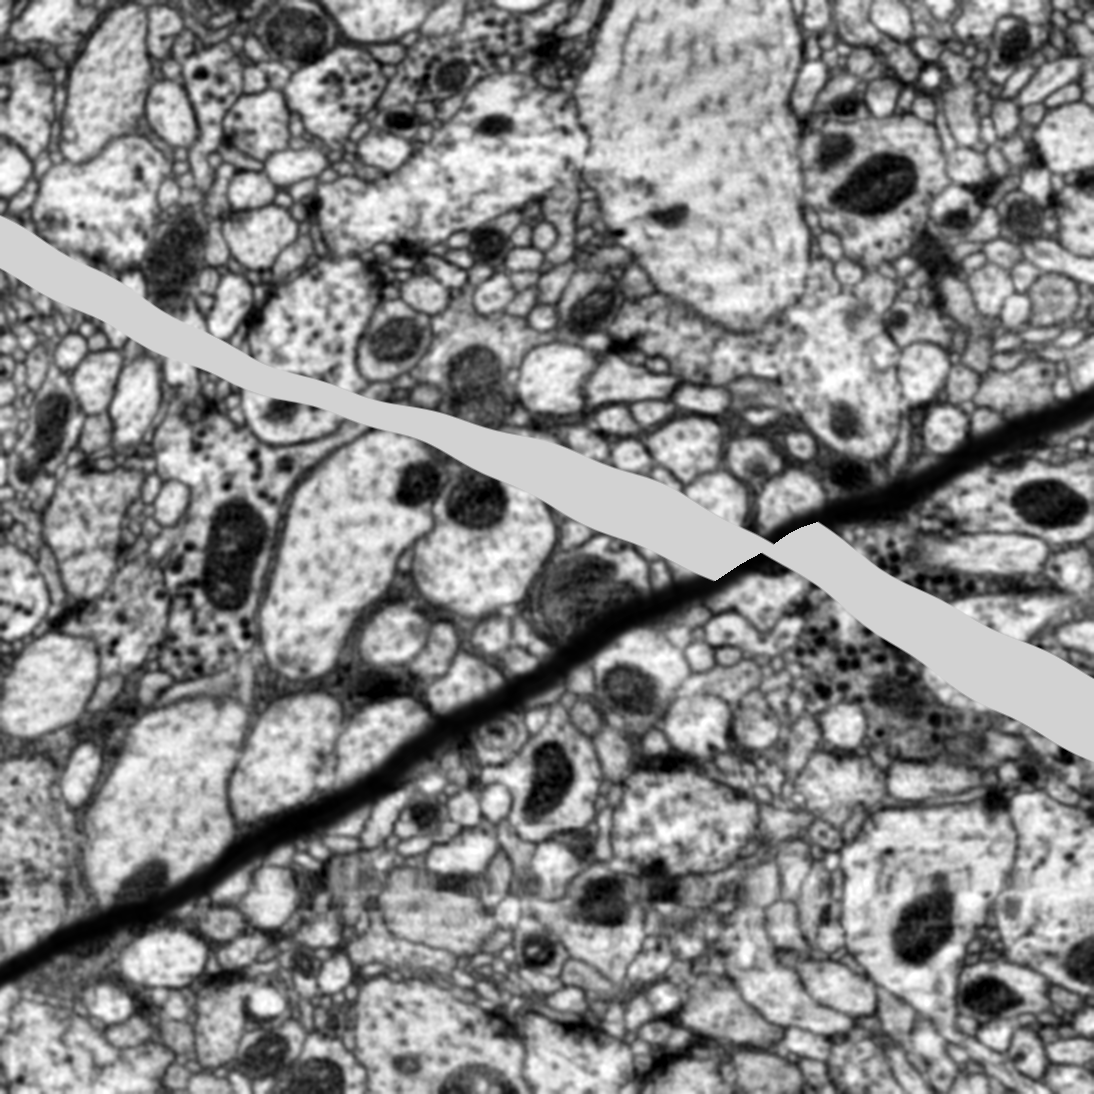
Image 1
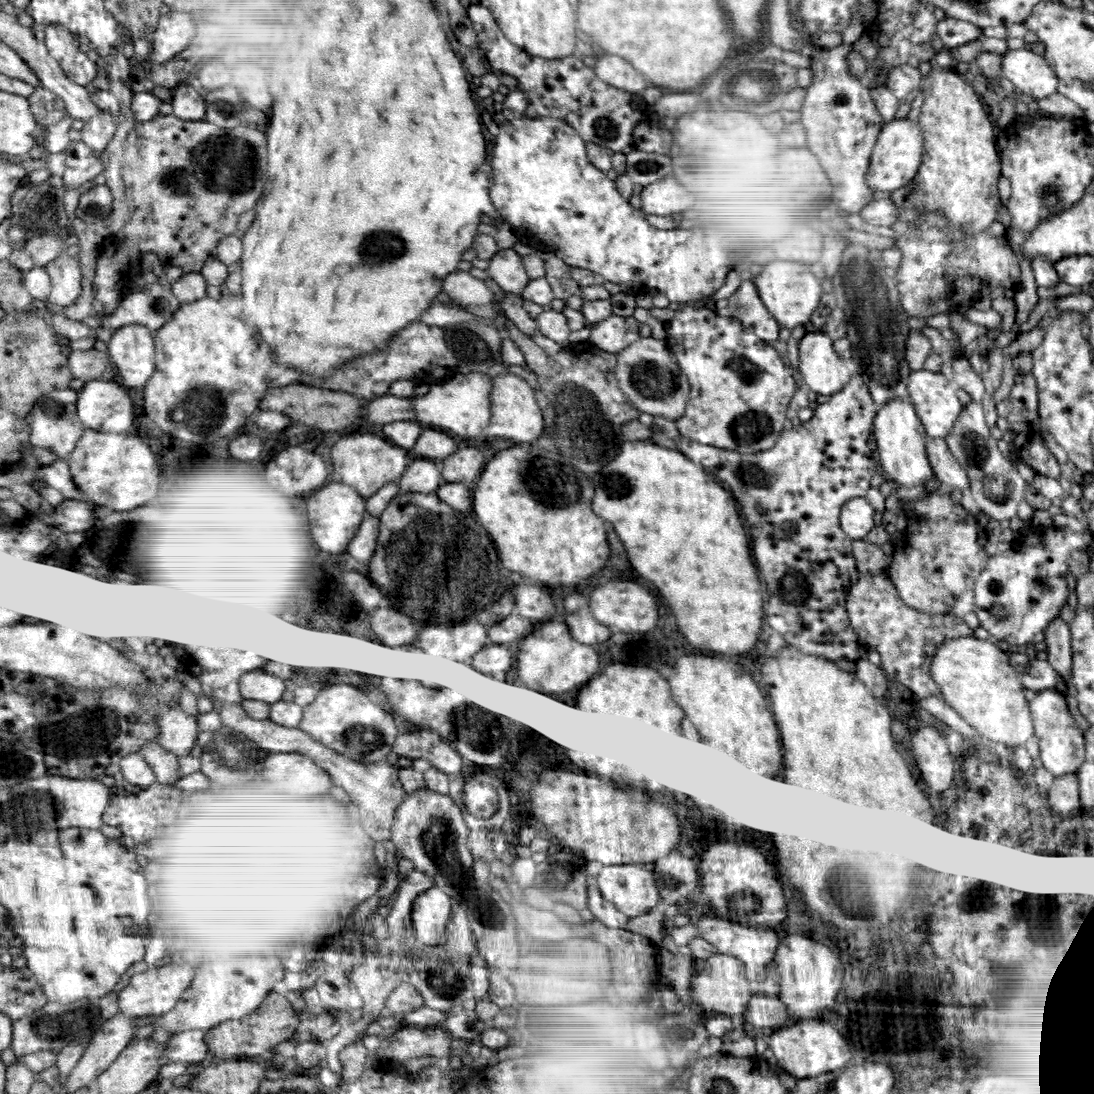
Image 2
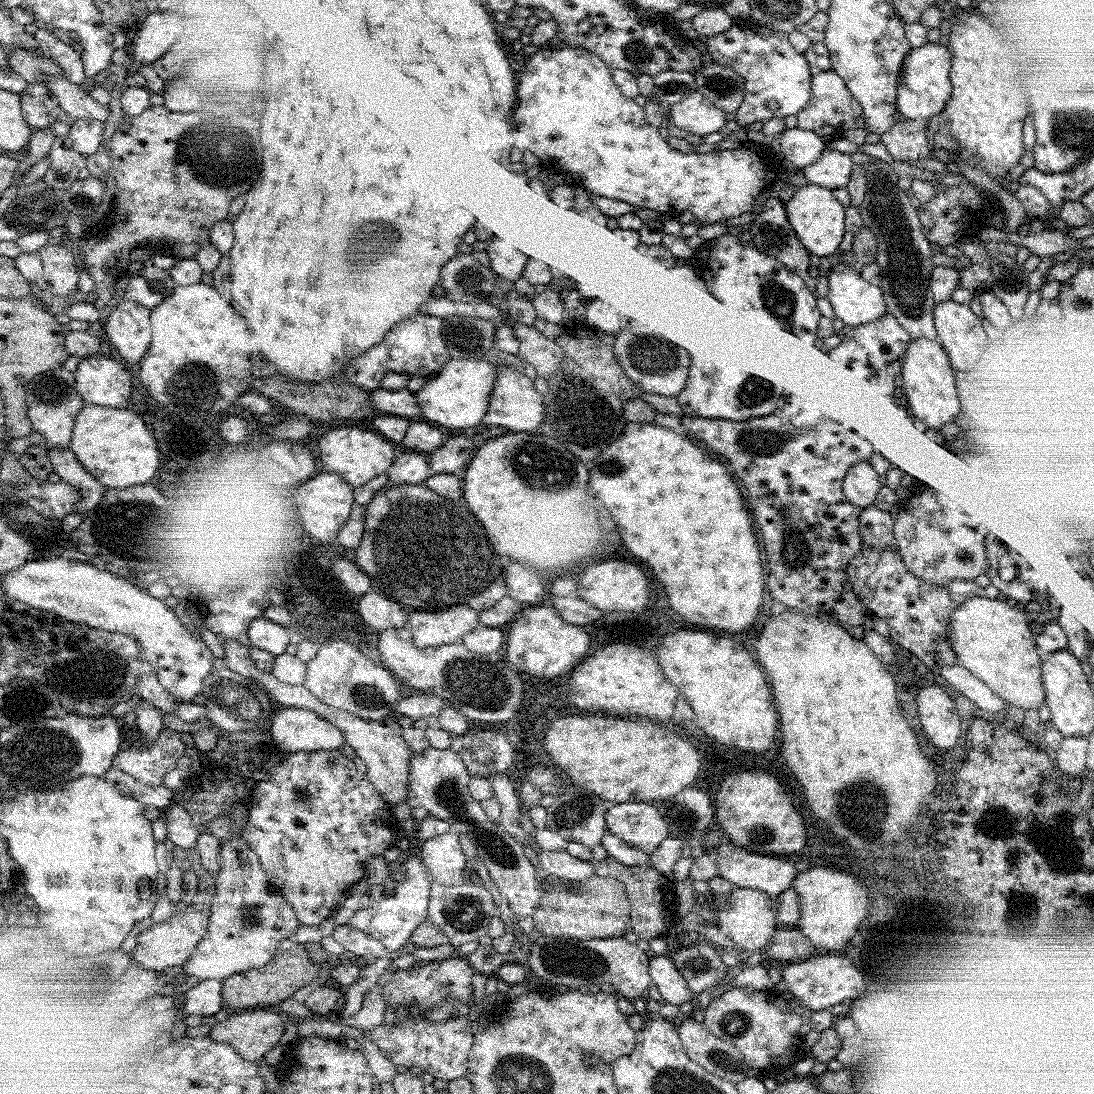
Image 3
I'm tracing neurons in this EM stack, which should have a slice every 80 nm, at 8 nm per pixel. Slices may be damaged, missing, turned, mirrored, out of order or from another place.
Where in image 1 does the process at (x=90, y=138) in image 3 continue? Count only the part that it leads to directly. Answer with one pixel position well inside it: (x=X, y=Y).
(x=958, y=106)

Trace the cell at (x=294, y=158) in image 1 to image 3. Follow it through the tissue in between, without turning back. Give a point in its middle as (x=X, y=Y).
(x=802, y=148)

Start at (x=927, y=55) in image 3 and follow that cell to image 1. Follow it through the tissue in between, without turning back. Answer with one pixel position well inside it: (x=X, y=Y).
(x=168, y=110)

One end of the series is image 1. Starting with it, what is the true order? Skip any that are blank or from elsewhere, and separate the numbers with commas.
1, 2, 3

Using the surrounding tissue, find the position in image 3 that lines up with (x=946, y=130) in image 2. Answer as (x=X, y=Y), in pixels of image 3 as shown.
(x=969, y=65)

